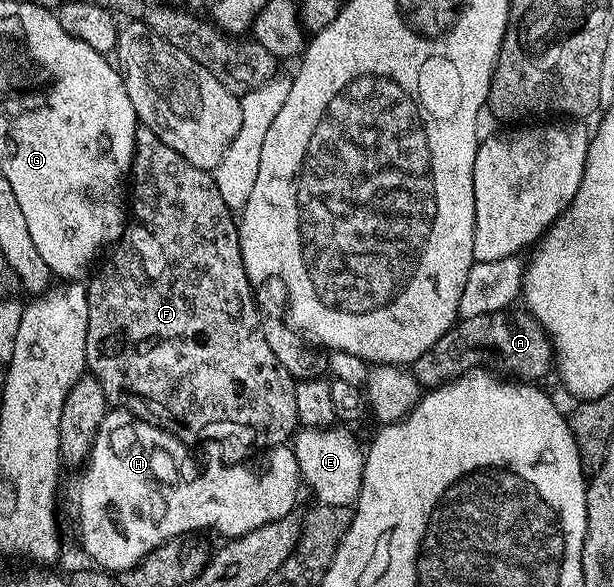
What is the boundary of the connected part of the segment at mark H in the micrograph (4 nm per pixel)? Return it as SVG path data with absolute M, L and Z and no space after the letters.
M113 408L112 410L109 410L105 417L102 420L102 424L98 428L97 436L94 438L93 442L93 448L90 450L90 454L88 457L87 463L80 469L81 472L78 474L77 477L74 478L73 481L70 482L69 485L66 486L64 485L63 492L65 495L65 492L67 495L69 495L69 504L71 507L73 507L73 512L75 515L77 515L77 532L79 535L81 535L81 548L83 551L86 552L87 555L90 556L91 559L90 561L95 562L96 567L102 569L102 570L124 570L127 568L134 568L137 563L141 561L142 558L144 558L151 550L155 550L162 544L163 542L167 542L171 538L175 538L176 536L183 536L186 534L193 534L196 533L198 530L205 530L201 528L217 528L217 532L219 535L221 535L221 538L232 538L234 536L242 536L243 534L247 534L251 530L255 530L259 526L263 526L267 522L275 522L279 518L283 518L284 516L290 515L294 511L293 508L297 504L297 491L302 491L303 488L303 481L301 479L301 471L299 470L299 462L295 458L295 454L293 453L292 447L289 446L278 446L275 448L270 448L268 451L264 453L265 456L265 464L237 464L234 466L234 468L209 468L205 472L205 476L201 476L201 468L199 465L197 465L197 460L195 457L192 456L191 453L191 448L190 445L185 444L180 438L177 436L171 435L169 432L165 432L161 428L156 428L155 426L151 426L147 422L143 422L139 417L137 417L135 414L131 414L130 412L124 412L122 408Z

